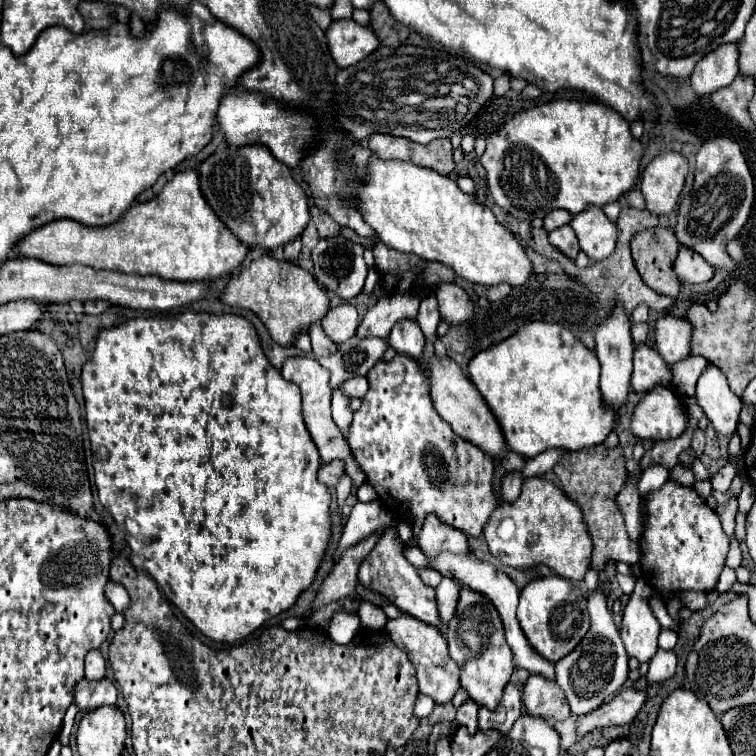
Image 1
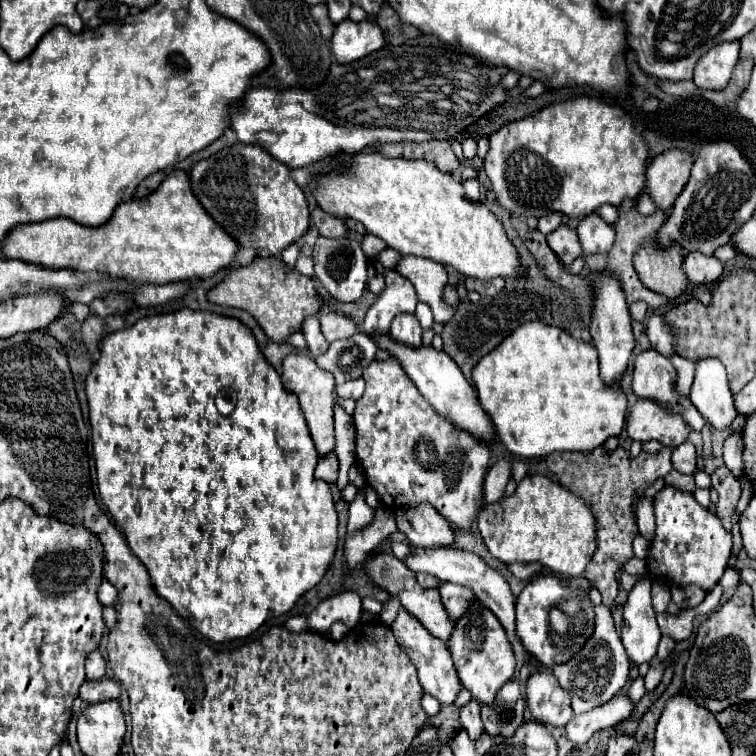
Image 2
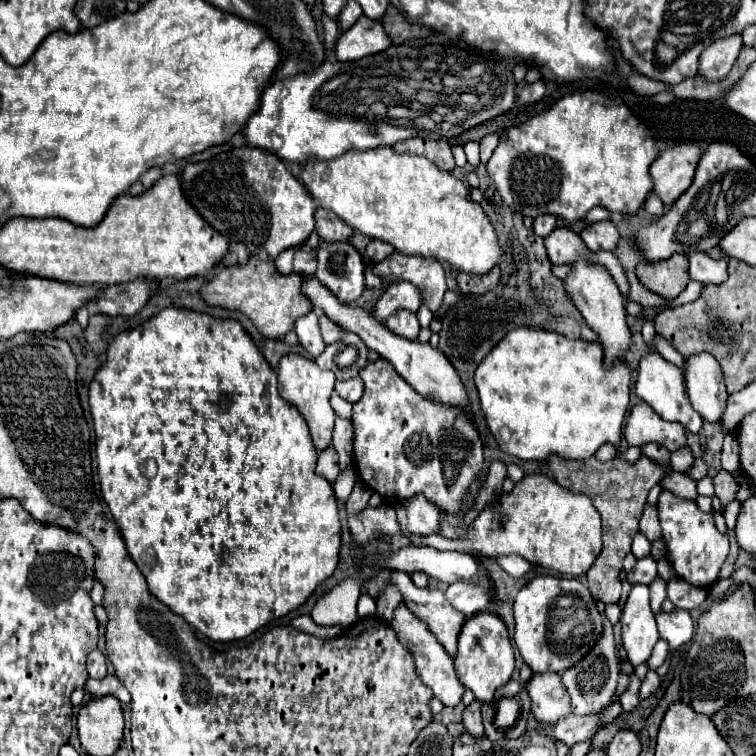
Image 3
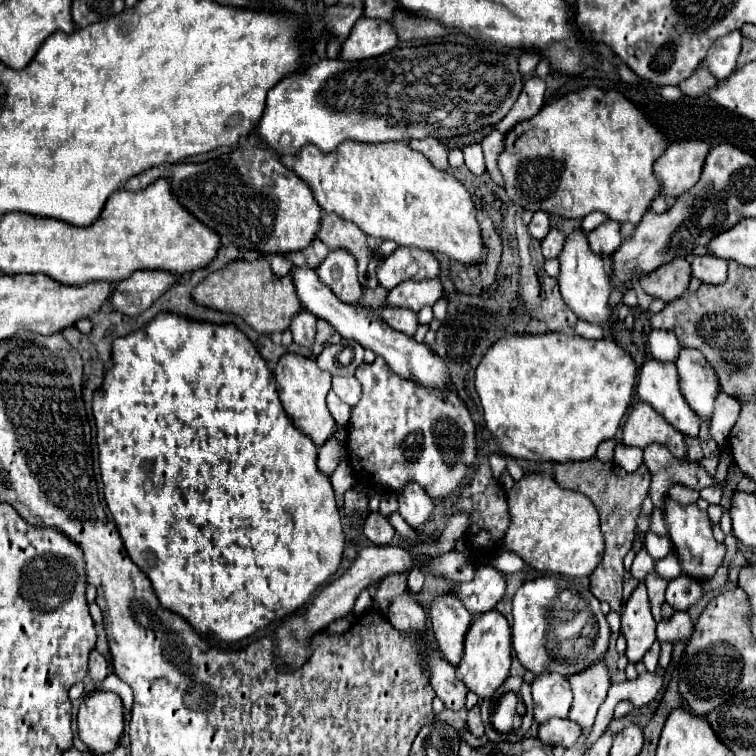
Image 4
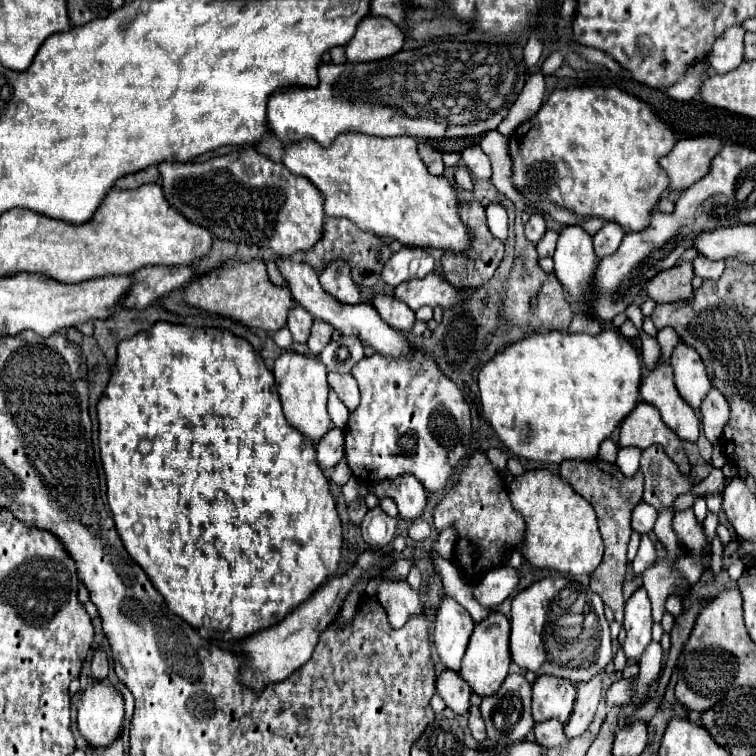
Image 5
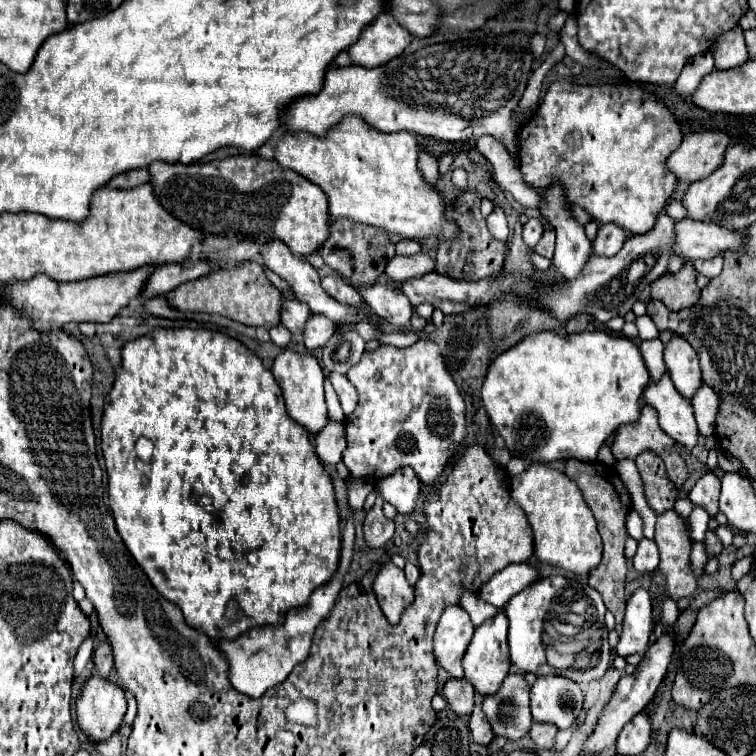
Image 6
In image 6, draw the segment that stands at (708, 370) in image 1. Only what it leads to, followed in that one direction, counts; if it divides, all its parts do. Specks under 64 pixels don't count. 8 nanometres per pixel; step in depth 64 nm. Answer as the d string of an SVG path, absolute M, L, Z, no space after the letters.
M672 336L670 342L664 346L664 364L676 390L684 398L690 398L692 392L700 388L702 376L698 356L682 336Z

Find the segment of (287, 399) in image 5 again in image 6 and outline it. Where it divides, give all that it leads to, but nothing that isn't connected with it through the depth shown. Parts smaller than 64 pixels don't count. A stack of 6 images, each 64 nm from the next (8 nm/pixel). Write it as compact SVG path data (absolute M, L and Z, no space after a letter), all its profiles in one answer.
M282 350L274 364L272 364L272 374L276 382L282 388L286 408L292 420L296 420L300 426L310 430L312 434L318 428L324 428L324 422L328 422L328 412L326 412L326 400L324 400L324 372L312 354L300 354L294 350Z

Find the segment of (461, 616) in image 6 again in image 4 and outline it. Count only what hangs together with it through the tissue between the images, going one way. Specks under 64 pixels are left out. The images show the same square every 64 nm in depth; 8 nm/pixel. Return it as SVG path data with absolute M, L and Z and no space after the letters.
M438 596L430 606L432 630L438 650L452 666L460 664L464 652L464 638L472 624L472 614L452 596Z

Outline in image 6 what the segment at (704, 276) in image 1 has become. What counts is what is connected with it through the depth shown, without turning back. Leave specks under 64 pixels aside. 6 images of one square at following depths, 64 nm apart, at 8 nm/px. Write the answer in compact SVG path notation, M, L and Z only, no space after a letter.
M716 256L712 260L694 260L694 268L708 278L716 278L722 272L722 256Z

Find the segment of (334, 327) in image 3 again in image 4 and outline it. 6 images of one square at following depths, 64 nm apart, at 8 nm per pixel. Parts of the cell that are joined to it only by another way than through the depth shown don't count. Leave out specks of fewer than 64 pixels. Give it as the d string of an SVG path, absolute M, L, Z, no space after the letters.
M318 320L318 328L316 328L316 340L314 340L314 346L312 346L312 354L314 356L318 356L320 352L322 352L322 348L330 342L330 338L334 336L334 328L328 324L328 322L324 322L324 320Z

